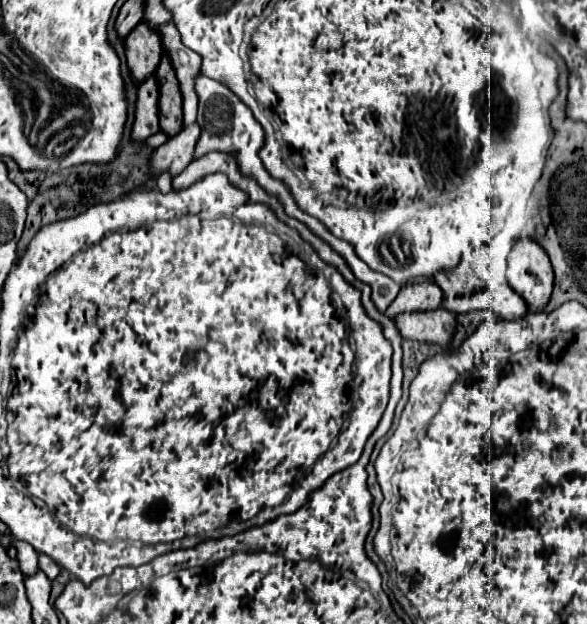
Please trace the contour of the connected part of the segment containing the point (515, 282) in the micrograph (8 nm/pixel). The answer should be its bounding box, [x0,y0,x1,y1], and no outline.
[507,237,553,309]

